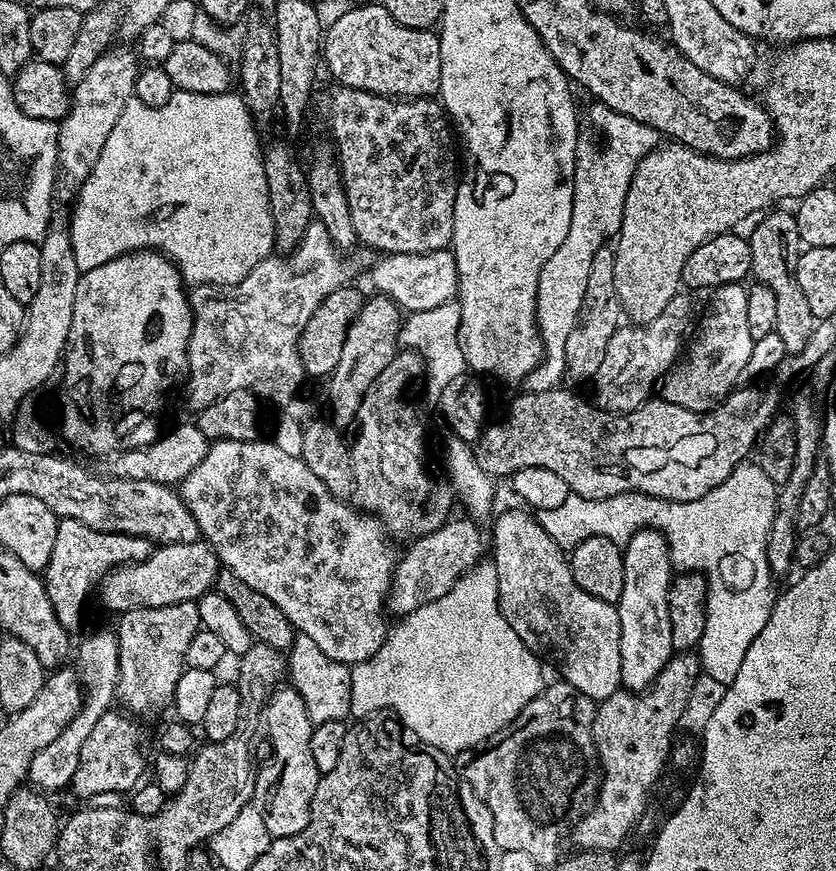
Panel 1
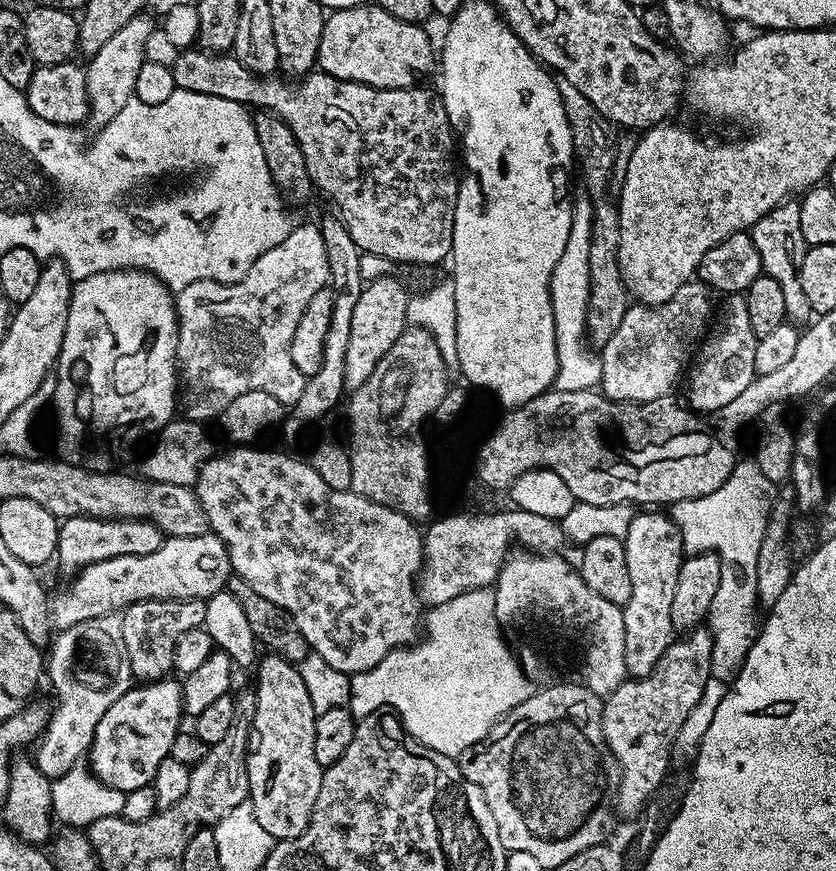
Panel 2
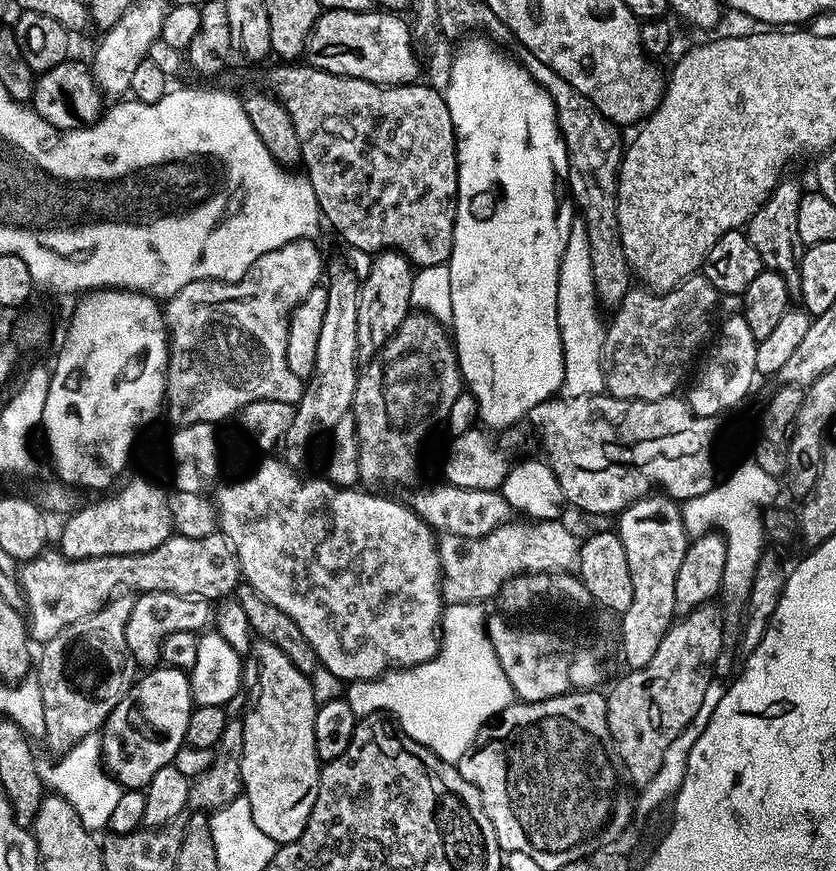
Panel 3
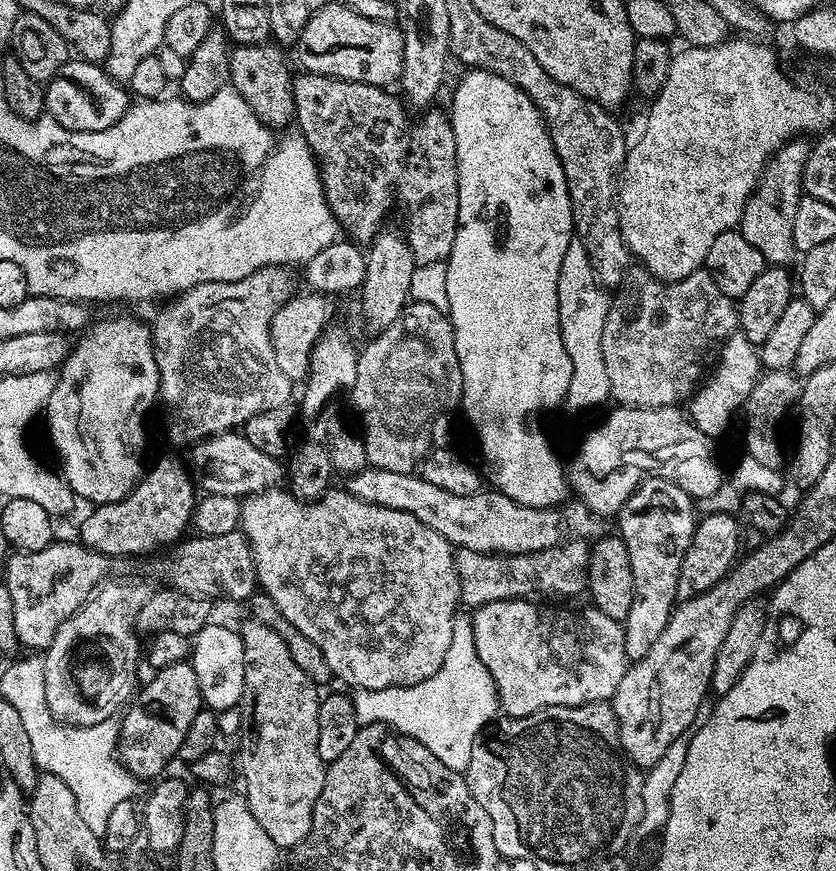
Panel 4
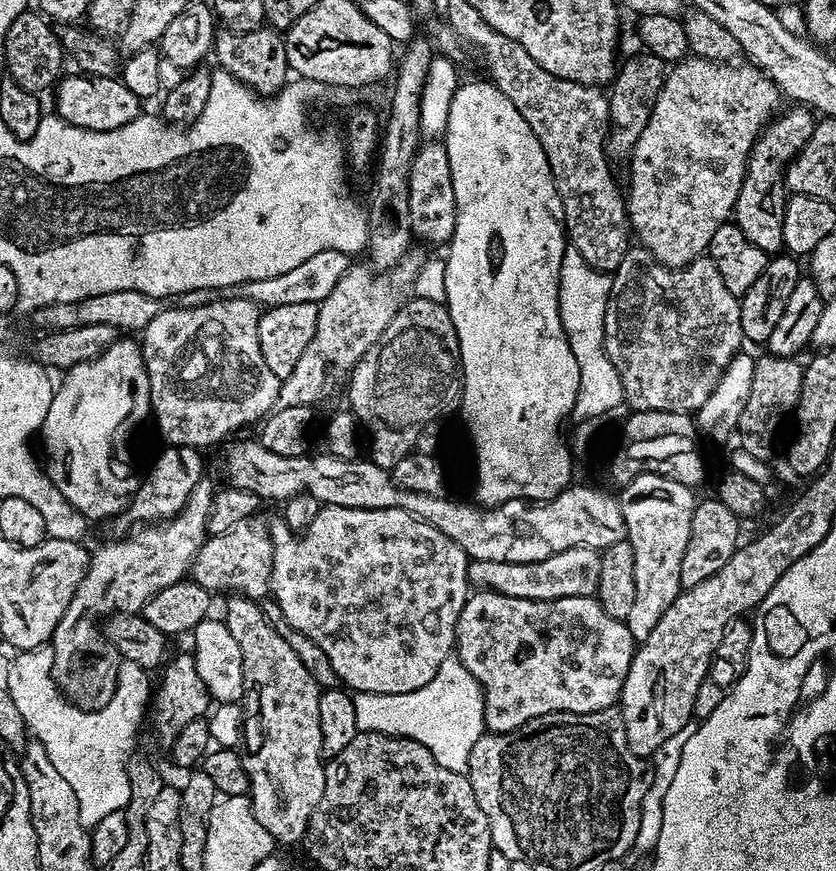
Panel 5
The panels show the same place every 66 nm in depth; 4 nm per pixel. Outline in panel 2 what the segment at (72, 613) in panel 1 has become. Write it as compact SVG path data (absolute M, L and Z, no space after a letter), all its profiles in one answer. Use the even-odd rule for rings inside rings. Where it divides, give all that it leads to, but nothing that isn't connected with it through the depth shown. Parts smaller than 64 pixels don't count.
M69 516L60 524L55 559L60 560L68 574L72 574L85 565L102 562L106 558L154 554L165 539L160 528L149 520L96 520L92 516Z

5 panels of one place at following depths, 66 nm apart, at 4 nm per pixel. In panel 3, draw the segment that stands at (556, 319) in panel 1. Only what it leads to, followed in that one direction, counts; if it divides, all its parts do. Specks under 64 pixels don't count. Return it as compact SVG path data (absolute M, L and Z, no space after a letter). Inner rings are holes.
M580 218L573 219L562 266L558 270L558 322L564 355L564 396L586 398L598 396L604 386L605 321L600 321L602 307L595 294L593 267L590 264L590 245L586 226Z

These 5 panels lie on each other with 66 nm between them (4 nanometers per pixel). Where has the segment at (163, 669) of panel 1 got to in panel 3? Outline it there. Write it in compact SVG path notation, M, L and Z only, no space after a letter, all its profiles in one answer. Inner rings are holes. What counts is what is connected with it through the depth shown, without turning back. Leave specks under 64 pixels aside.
M141 592L132 600L130 618L126 618L126 646L140 666L160 664L162 642L178 630L204 630L210 624L209 601L198 600L195 596L179 596L169 592Z

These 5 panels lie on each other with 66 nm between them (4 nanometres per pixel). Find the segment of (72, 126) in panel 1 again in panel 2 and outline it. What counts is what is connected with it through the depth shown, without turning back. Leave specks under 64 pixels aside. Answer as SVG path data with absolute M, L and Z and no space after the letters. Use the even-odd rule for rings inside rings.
M141 14L130 18L98 54L94 54L86 64L86 90L88 91L88 119L93 129L104 128L126 106L126 102L134 99L136 91L134 82L138 82L138 70L144 65L144 47L146 40L154 29L153 17L148 14Z

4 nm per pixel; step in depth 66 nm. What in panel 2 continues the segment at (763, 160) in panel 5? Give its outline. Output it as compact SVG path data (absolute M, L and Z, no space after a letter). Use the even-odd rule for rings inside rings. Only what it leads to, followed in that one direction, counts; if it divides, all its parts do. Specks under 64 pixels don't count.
M796 202L779 204L774 210L767 212L758 222L753 224L750 235L754 247L758 249L758 258L763 275L774 278L778 287L782 289L782 295L786 302L786 317L796 326L804 326L813 319L814 313L806 293L802 291L802 278L798 267L797 257L792 257L792 248L803 249L805 247L802 238L802 214L800 205Z

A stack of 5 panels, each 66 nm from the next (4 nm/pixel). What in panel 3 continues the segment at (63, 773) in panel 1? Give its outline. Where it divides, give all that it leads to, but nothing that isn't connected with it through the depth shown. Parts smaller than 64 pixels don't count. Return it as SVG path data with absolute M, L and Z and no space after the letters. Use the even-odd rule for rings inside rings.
M113 598L97 612L66 626L57 636L47 640L41 647L44 649L38 652L38 667L35 669L34 676L40 682L46 741L48 740L49 746L56 751L56 754L67 752L82 738L103 729L114 706L122 702L124 695L136 683L138 665L131 650L126 646L126 618L130 618L131 609L131 599Z

